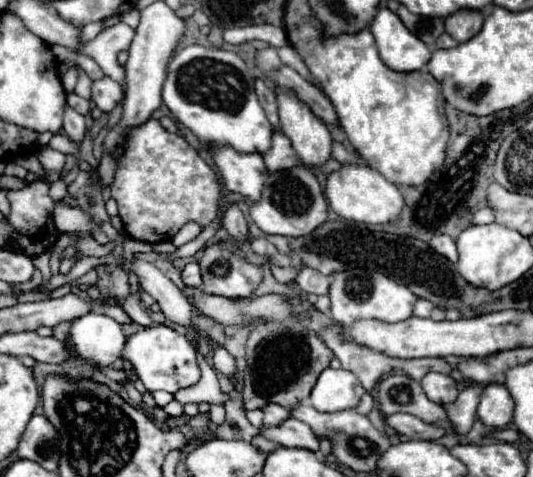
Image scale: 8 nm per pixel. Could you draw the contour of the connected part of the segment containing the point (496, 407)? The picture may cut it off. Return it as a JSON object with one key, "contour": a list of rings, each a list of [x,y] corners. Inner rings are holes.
{"contour":[[[486,385],[478,405],[478,417],[488,427],[506,427],[514,419],[514,399],[504,385]]]}

